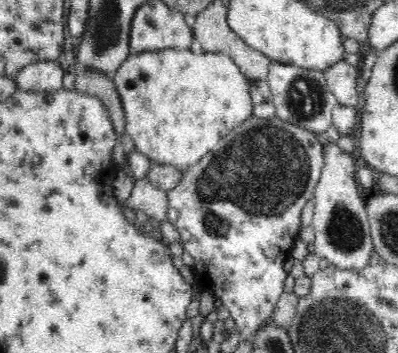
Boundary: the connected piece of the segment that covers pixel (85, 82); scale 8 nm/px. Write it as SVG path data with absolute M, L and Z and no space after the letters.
M78 69L75 71L74 90L97 97L108 110L109 120L112 122L115 133L118 136L125 134L124 110L111 76L97 75L94 71Z

